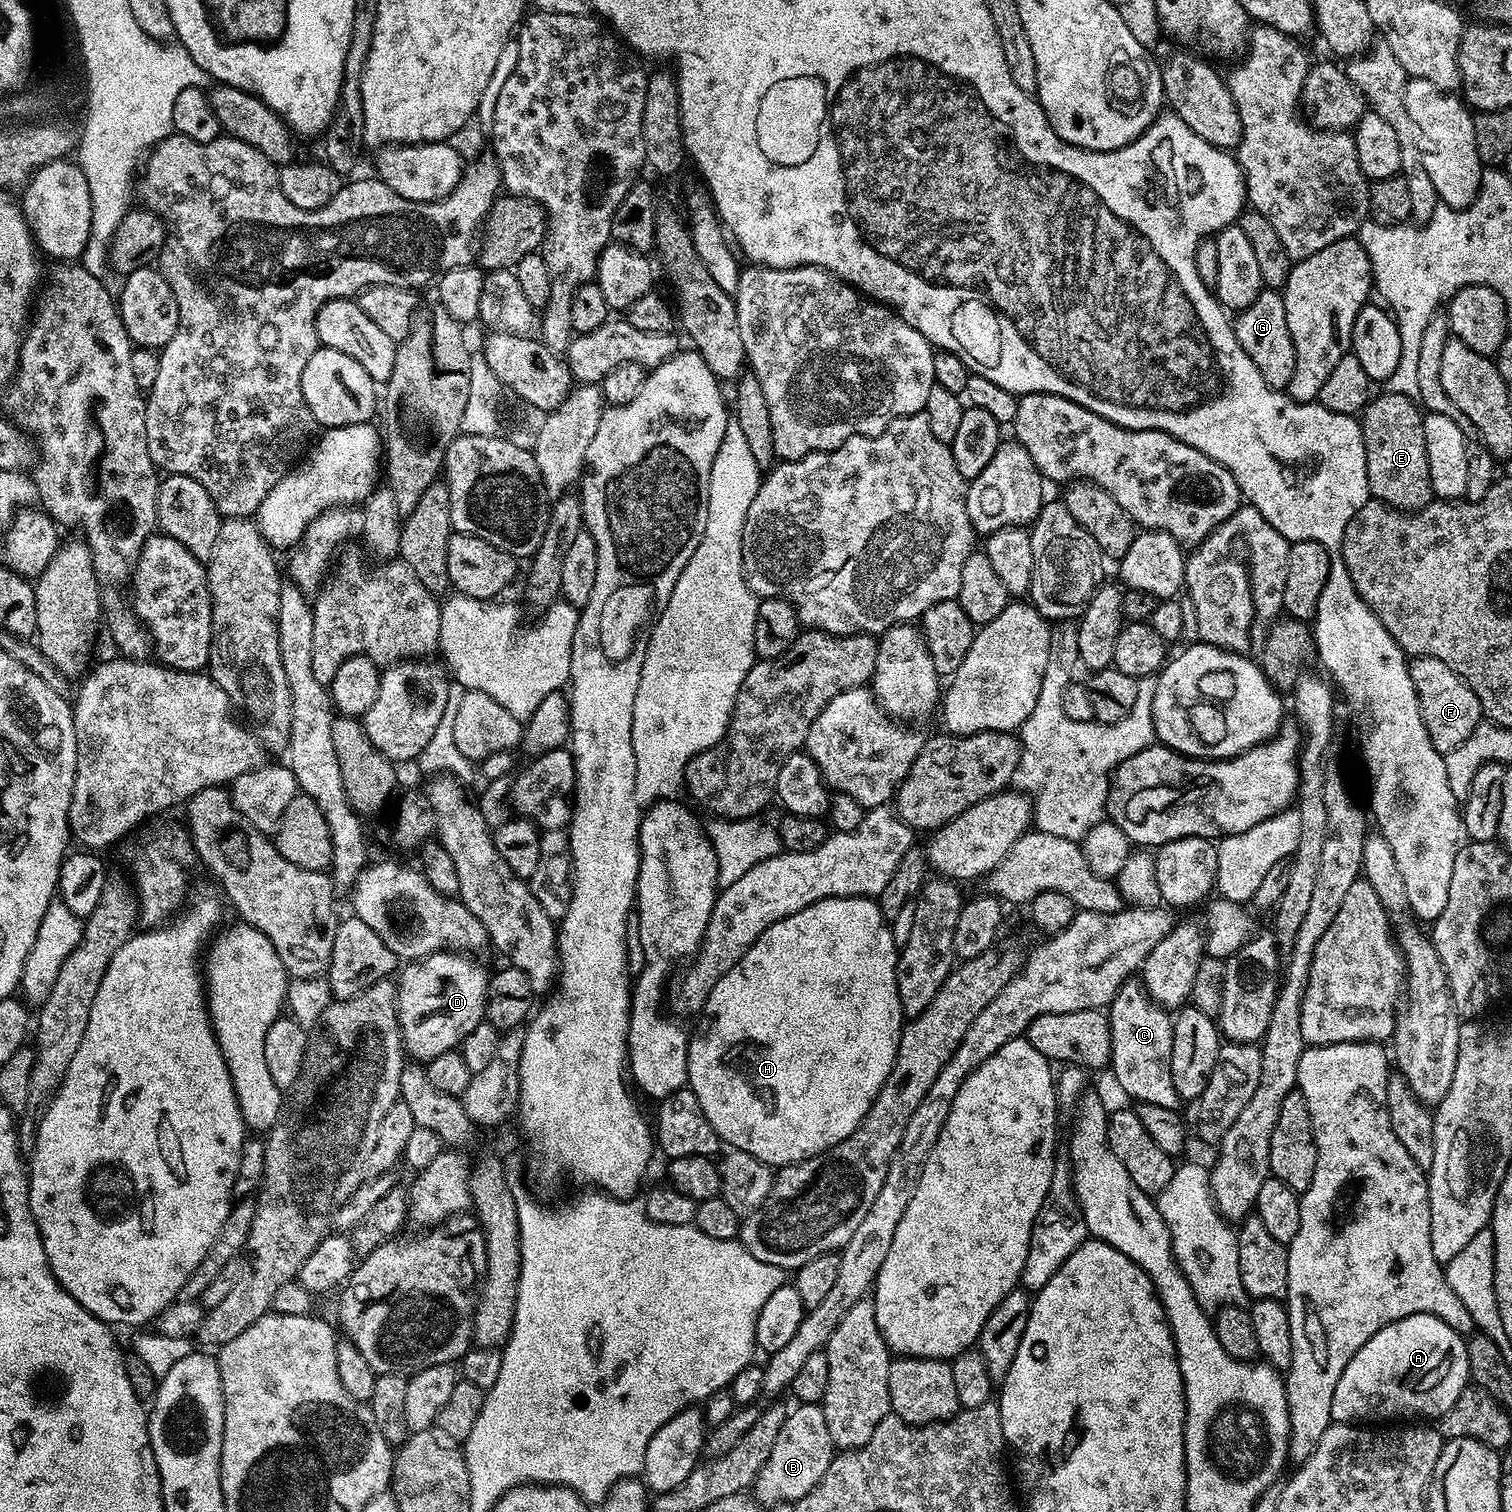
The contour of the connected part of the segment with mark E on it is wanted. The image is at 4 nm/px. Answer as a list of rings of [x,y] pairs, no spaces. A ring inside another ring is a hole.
[[[1387,390],[1381,392],[1381,396],[1373,395],[1369,399],[1359,417],[1366,450],[1368,491],[1395,511],[1405,514],[1420,512],[1434,500],[1430,466],[1426,463],[1426,438],[1422,438],[1424,416],[1417,401]]]

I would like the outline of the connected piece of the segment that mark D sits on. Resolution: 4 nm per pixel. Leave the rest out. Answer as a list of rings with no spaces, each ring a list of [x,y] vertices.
[[[435,952],[425,960],[414,960],[405,963],[399,969],[396,986],[396,1013],[400,1038],[404,1043],[404,1051],[413,1061],[427,1062],[438,1058],[438,1054],[446,1054],[459,1049],[460,1043],[484,1020],[484,1003],[488,993],[487,971],[483,972],[475,964],[473,957],[458,952]]]

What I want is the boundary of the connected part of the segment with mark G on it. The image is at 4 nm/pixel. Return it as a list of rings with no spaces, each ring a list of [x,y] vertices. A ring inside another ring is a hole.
[[[1265,290],[1240,312],[1235,313],[1234,327],[1238,346],[1246,350],[1246,358],[1254,362],[1258,374],[1262,374],[1262,382],[1268,388],[1287,389],[1290,378],[1294,378],[1294,342],[1290,338],[1290,326],[1286,326],[1286,306],[1284,297],[1279,291]]]

